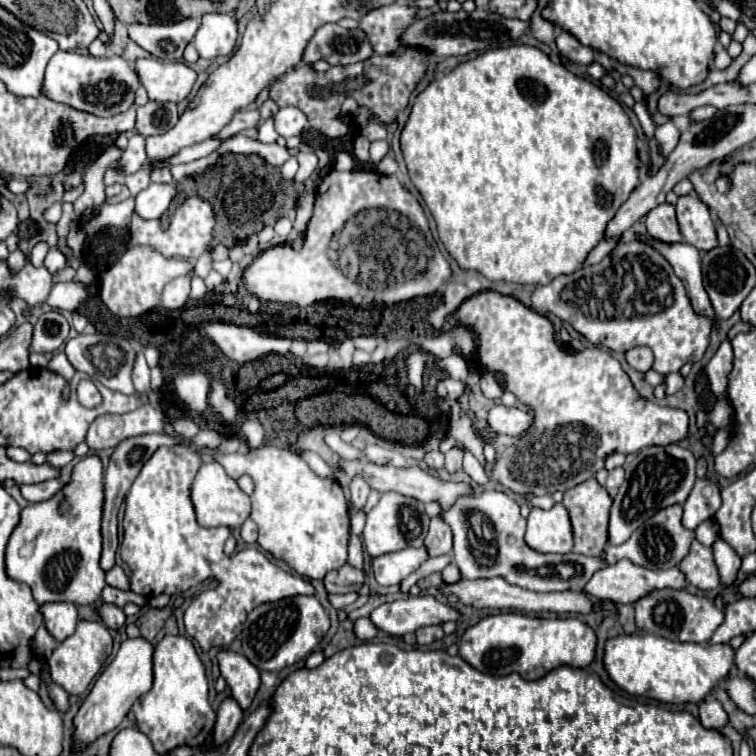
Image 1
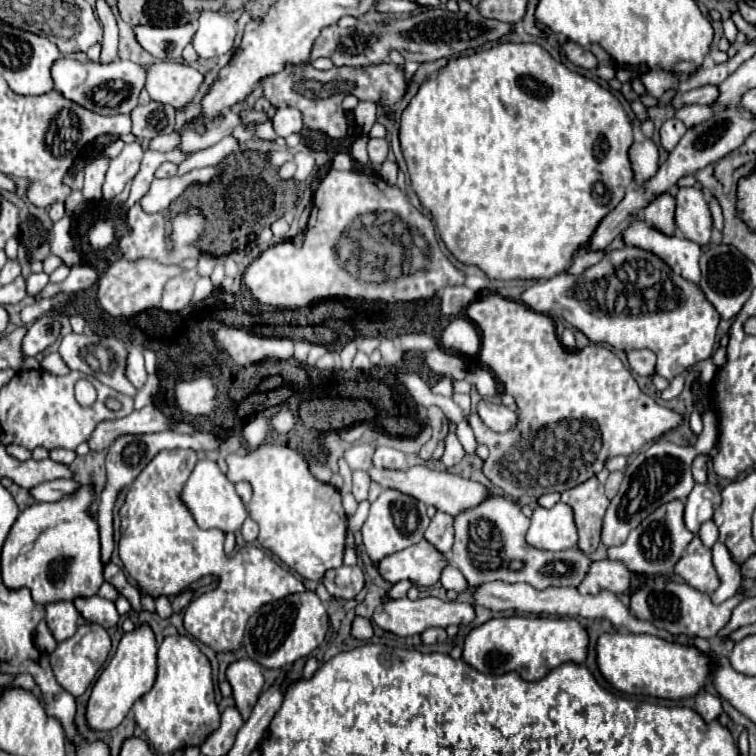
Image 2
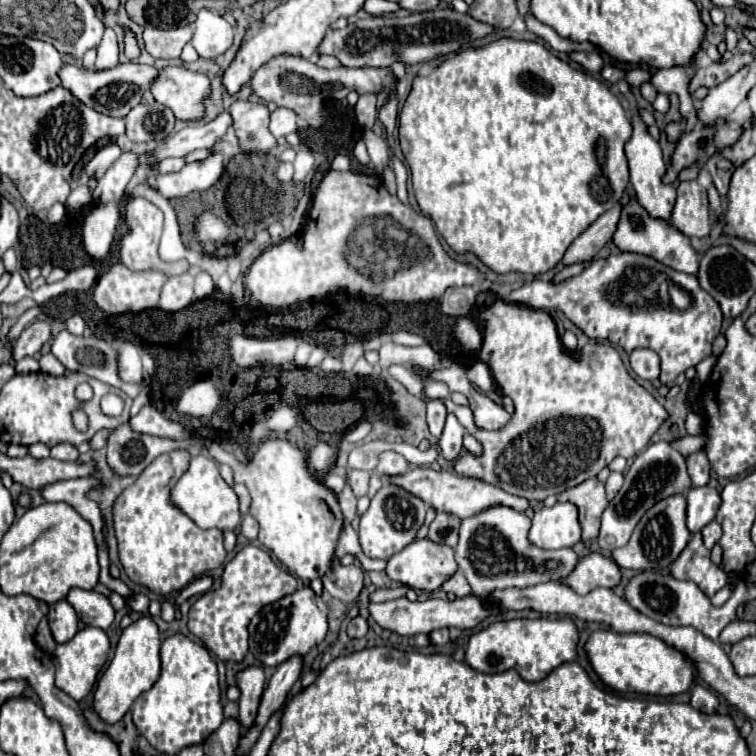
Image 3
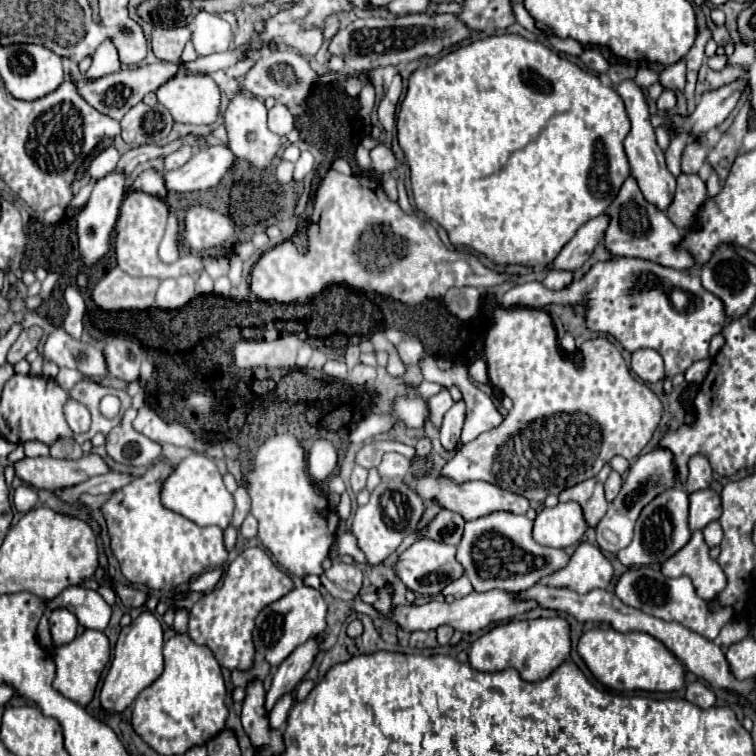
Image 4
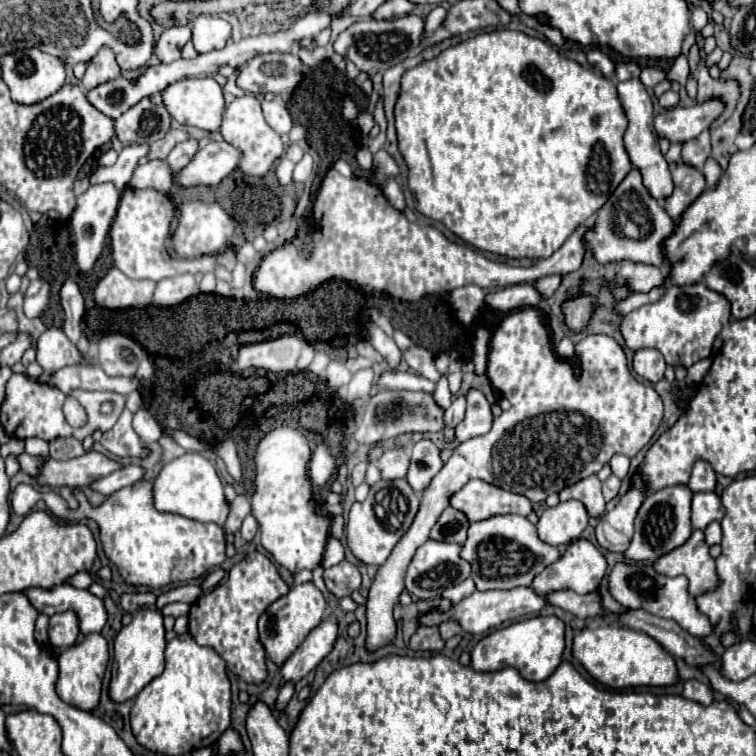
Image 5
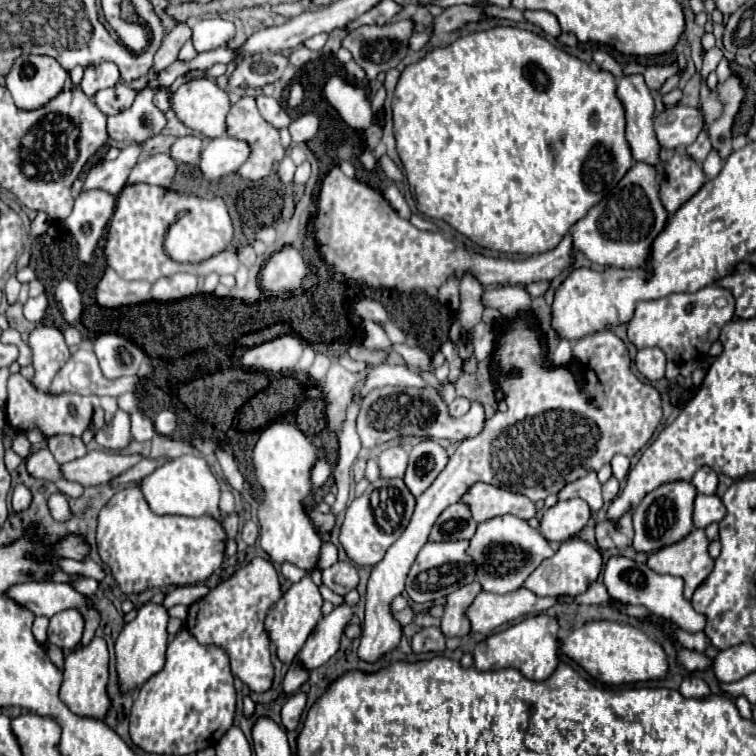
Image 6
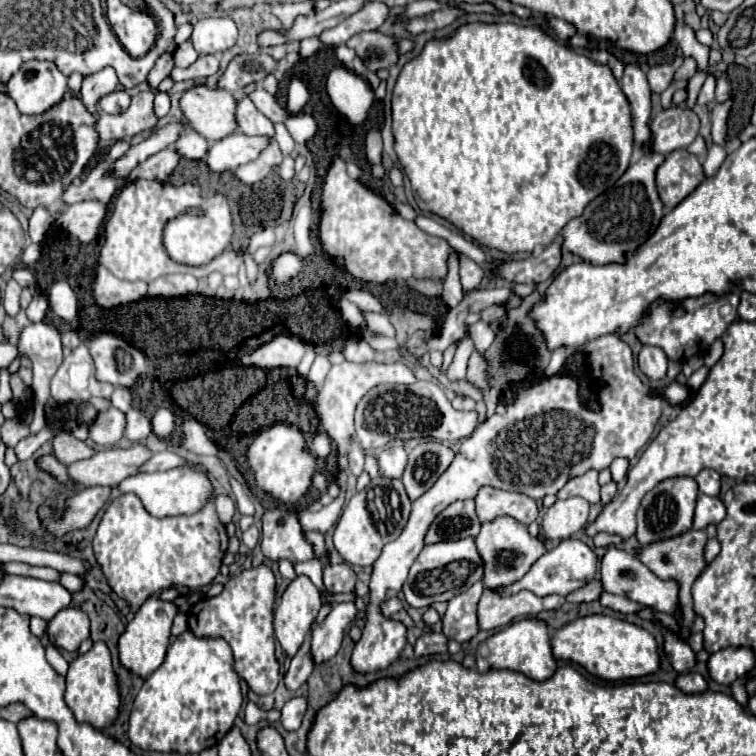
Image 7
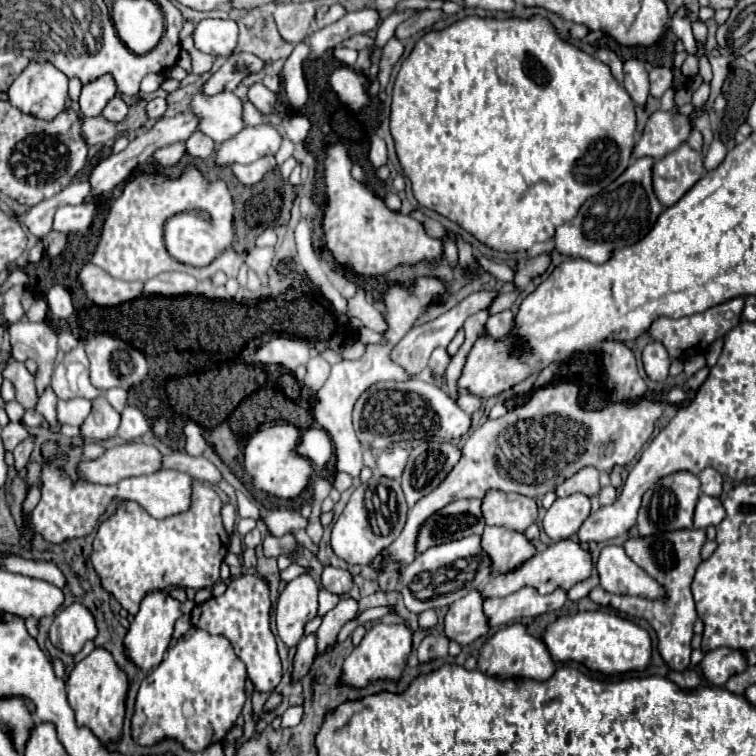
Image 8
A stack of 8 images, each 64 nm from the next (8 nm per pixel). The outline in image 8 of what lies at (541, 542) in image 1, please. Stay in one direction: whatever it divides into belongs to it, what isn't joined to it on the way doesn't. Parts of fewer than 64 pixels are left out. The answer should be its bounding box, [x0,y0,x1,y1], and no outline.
[542,494,590,542]

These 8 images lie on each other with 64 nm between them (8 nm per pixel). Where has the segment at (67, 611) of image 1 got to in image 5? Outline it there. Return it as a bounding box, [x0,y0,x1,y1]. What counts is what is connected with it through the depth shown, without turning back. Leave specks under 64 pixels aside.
[50,612,80,648]

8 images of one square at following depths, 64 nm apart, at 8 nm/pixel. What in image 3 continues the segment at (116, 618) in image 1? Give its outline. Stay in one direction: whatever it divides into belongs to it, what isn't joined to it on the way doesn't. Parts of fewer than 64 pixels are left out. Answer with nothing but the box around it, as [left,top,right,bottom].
[66,588,114,630]

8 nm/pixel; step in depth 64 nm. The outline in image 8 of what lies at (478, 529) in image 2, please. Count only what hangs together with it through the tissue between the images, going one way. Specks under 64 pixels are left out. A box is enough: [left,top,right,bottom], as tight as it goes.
[480,526,538,574]

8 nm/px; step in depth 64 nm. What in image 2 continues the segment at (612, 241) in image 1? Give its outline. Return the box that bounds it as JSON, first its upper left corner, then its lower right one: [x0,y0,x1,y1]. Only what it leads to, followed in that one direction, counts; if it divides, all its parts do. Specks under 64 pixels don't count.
[568,250,604,274]

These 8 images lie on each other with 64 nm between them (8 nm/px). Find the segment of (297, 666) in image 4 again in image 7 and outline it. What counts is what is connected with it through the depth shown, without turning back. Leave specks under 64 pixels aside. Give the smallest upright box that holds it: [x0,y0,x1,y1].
[312,602,356,664]

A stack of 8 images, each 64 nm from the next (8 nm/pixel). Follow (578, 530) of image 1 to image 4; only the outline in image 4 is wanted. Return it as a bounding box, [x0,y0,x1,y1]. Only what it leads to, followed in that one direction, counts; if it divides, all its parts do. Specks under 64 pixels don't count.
[560,478,608,528]

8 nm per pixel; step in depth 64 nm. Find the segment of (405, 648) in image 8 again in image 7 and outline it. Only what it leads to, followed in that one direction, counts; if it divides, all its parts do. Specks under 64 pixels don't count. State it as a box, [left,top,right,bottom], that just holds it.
[352,334,662,672]

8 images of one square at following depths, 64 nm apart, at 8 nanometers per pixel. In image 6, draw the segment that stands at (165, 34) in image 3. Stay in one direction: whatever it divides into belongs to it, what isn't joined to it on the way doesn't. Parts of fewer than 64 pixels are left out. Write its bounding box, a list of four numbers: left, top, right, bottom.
[154,24,192,72]

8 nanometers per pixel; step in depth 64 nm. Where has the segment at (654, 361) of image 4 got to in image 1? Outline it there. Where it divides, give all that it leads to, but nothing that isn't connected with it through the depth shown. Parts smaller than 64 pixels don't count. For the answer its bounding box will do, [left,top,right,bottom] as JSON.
[626,346,654,372]

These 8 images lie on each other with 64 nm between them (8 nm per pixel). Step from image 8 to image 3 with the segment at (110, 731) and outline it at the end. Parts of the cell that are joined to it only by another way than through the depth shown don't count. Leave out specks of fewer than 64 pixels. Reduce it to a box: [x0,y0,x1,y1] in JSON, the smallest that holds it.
[52,626,110,700]

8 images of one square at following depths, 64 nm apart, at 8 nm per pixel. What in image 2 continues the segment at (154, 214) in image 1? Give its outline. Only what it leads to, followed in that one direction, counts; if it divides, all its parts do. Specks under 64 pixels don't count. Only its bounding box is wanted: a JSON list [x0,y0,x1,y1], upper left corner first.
[140,168,218,214]

